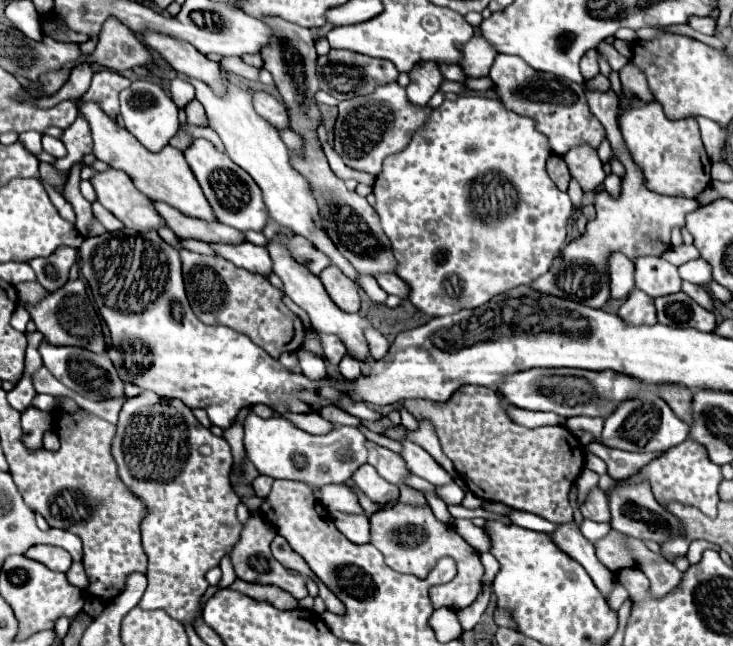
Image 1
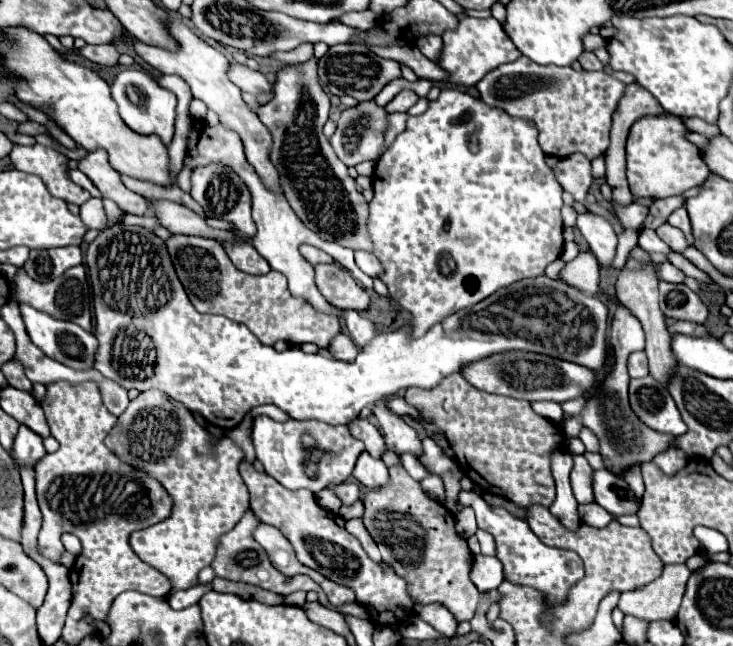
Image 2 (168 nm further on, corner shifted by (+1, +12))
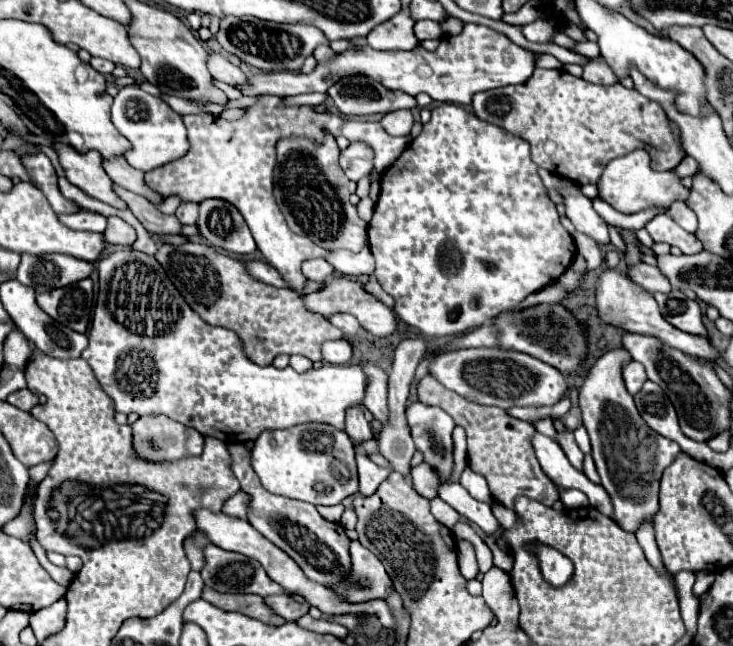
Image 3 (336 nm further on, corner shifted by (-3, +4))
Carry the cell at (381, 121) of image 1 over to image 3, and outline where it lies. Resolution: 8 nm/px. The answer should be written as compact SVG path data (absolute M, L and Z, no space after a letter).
M362 142L350 144L346 150L340 154L340 166L348 180L358 182L362 176L368 176L374 166L372 166L372 148L368 148Z

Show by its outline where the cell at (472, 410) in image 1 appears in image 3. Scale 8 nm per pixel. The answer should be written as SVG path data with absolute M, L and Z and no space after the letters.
M424 376L418 382L418 400L430 406L440 406L446 410L458 426L462 426L468 434L468 464L474 472L482 474L488 480L490 492L500 504L506 508L514 506L516 496L534 498L546 506L552 506L558 500L558 490L554 482L540 470L540 464L534 456L534 448L530 444L534 436L534 426L530 422L508 416L504 410L496 406L480 406L468 402L456 392L446 390L432 376Z

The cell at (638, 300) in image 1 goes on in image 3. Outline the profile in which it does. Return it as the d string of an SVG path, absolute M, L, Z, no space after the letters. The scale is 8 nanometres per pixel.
M624 348L604 352L580 388L580 408L592 442L592 458L614 506L612 520L622 530L634 534L646 520L656 516L660 476L680 454L680 446L650 430L640 418L622 380L622 366L628 360L630 356Z

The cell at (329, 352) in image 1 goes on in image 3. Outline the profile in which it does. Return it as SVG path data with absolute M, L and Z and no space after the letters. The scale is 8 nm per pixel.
M190 242L180 246L162 244L156 252L156 260L192 310L196 310L206 324L224 326L236 332L242 340L244 354L258 366L270 366L278 354L302 354L316 362L322 360L320 346L326 340L342 338L342 332L324 316L308 312L294 290L274 288L260 280L252 280L242 260L224 256L212 246Z

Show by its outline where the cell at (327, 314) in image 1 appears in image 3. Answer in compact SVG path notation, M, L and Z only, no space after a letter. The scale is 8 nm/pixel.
M260 96L256 100L256 104L248 106L246 114L240 120L224 120L220 114L210 114L210 112L198 112L198 114L188 114L182 116L182 122L188 130L188 138L190 138L190 152L186 156L182 156L180 160L174 160L162 168L156 168L152 172L148 172L144 176L144 182L148 184L148 188L152 188L154 192L158 192L162 198L168 196L178 196L182 202L204 202L208 198L218 198L218 200L228 200L246 220L258 250L264 254L266 262L272 264L288 282L292 282L292 288L300 290L304 288L306 278L300 272L300 264L308 258L320 258L326 256L326 250L312 244L312 240L294 234L280 208L276 206L274 194L272 194L272 172L274 172L274 164L276 164L276 142L282 138L290 138L290 136L304 136L312 142L324 142L324 134L332 134L334 138L338 136L346 136L350 142L364 142L370 148L374 148L374 160L376 160L376 168L378 172L384 172L402 152L404 148L408 148L408 144L412 142L410 136L388 136L388 132L384 132L384 128L380 126L380 122L356 122L356 120L342 120L340 116L332 116L332 114L322 114L316 112L314 108L308 106L286 106L282 102L282 98L276 96Z

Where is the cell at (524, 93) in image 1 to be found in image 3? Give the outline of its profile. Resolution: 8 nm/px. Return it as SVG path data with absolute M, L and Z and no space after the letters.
M536 68L534 76L518 86L504 86L504 88L494 88L488 92L478 92L472 98L472 108L474 114L490 124L496 124L504 130L508 130L514 136L524 138L530 148L532 148L532 160L540 166L552 172L558 178L568 178L576 184L596 184L602 176L604 166L620 158L632 150L644 148L652 150L650 154L650 168L652 170L672 170L676 168L682 158L686 156L682 150L682 144L674 136L670 122L662 110L660 104L654 100L648 100L636 90L624 88L620 82L614 86L598 86L590 84L582 78L576 78L568 74L566 70L544 70Z

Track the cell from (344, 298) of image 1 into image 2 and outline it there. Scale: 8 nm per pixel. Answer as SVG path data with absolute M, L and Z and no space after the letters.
M318 264L316 286L324 294L324 298L336 308L360 312L366 310L370 304L366 290L340 264Z

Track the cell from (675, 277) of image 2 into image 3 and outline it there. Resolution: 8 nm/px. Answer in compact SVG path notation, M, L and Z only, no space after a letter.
M638 264L638 266L630 266L626 270L626 276L640 284L642 288L646 288L648 292L670 292L672 286L668 284L668 280L660 274L660 270L656 266L648 266L648 264Z

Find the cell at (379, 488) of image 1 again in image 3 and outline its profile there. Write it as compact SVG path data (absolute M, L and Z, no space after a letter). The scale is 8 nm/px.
M360 446L356 448L356 464L358 464L358 476L360 476L360 494L372 496L378 490L378 486L388 478L390 470L374 464Z

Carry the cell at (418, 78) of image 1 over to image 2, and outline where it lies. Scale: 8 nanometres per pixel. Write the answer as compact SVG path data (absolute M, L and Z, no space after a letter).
M402 90L392 102L386 104L386 110L392 112L408 112L410 106L414 106L418 102L418 96L412 90Z

